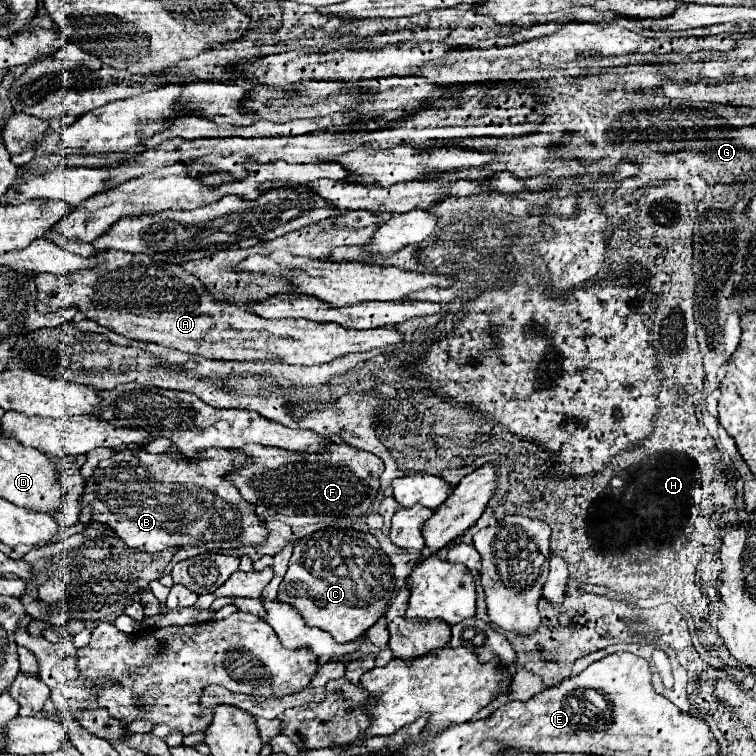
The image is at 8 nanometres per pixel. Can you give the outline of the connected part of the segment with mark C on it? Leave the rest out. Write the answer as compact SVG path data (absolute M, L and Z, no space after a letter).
M320 529L308 537L296 541L288 571L280 583L278 599L290 603L304 617L308 627L318 627L332 635L336 643L348 643L366 633L388 609L396 591L396 579L392 573L390 557L380 549L374 535L356 529Z

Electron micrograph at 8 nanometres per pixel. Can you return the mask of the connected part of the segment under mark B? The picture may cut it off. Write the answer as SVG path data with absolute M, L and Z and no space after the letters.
M124 449L110 459L98 463L86 485L84 503L92 507L92 521L108 525L118 535L118 539L138 551L152 553L166 547L206 547L208 551L220 553L244 545L258 545L264 543L268 531L264 523L256 517L254 507L244 501L236 487L224 477L230 467L244 465L244 461L244 453L228 449L206 449L200 451L200 455L194 459L180 455L152 455L144 449Z

